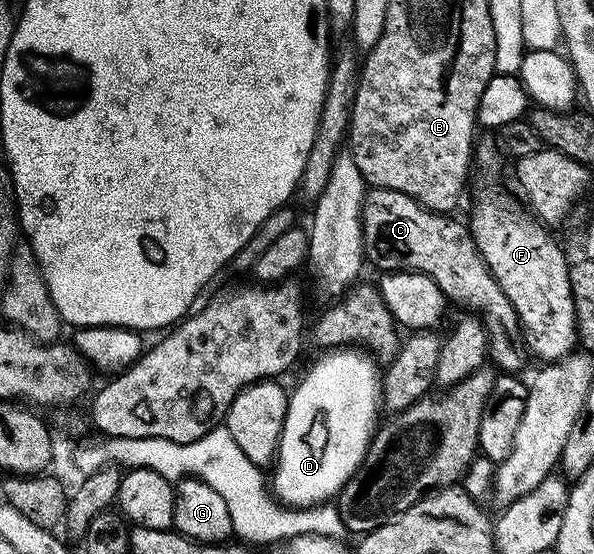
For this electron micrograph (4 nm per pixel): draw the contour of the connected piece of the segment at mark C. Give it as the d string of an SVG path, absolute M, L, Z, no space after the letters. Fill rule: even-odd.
M371 188L368 191L365 202L363 203L363 250L366 256L366 259L369 261L370 267L371 264L375 268L380 268L378 271L380 273L386 274L388 272L420 272L425 274L429 278L433 278L433 282L437 282L437 286L442 290L444 297L448 301L451 300L455 304L460 304L461 307L467 308L468 313L478 314L485 327L487 327L487 350L489 353L489 360L492 365L500 373L503 374L519 374L522 373L522 368L526 366L527 360L529 361L529 353L527 350L527 342L523 339L523 330L519 326L519 319L517 314L513 310L513 306L509 302L509 298L505 298L505 294L501 290L501 286L493 278L493 274L490 270L487 269L487 263L481 258L481 254L477 250L475 245L475 240L471 236L470 227L466 223L463 224L459 220L454 220L456 217L451 214L444 214L442 212L430 212L427 208L422 208L420 204L415 201L409 194L401 194L401 190L389 190L388 188Z

